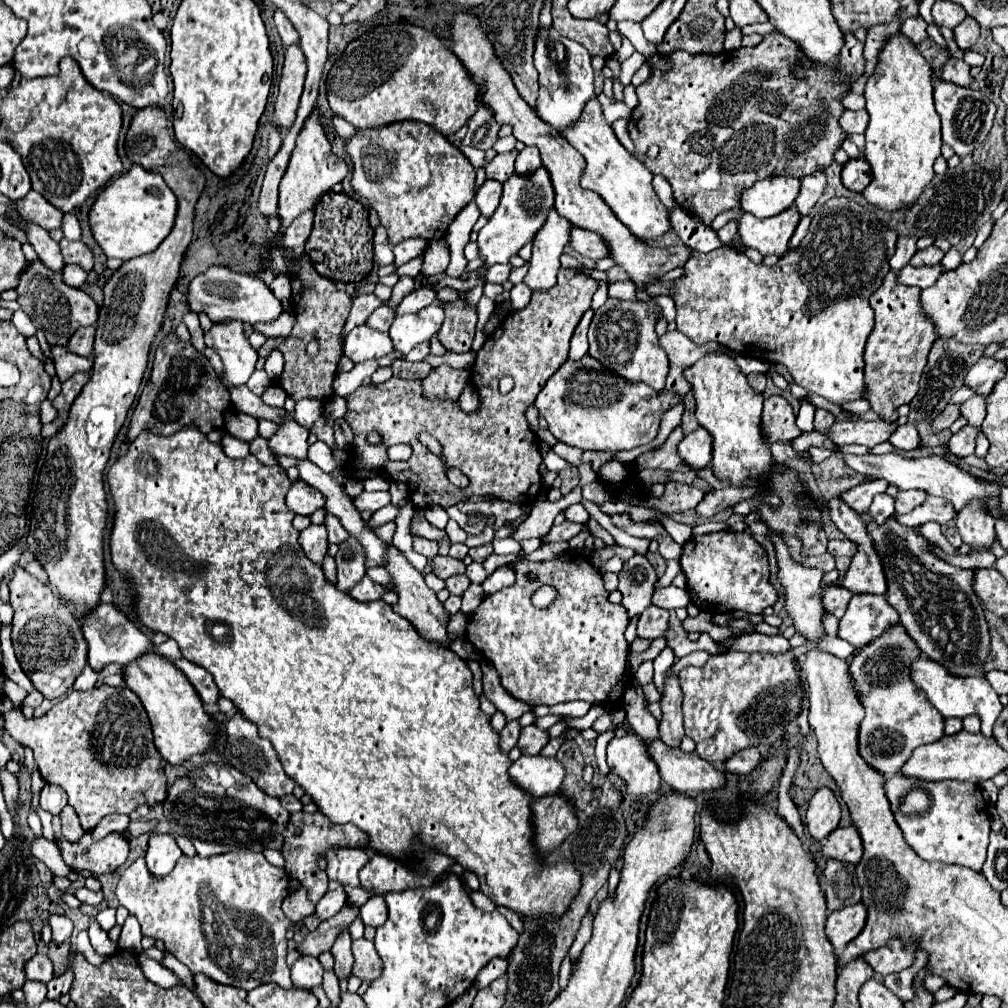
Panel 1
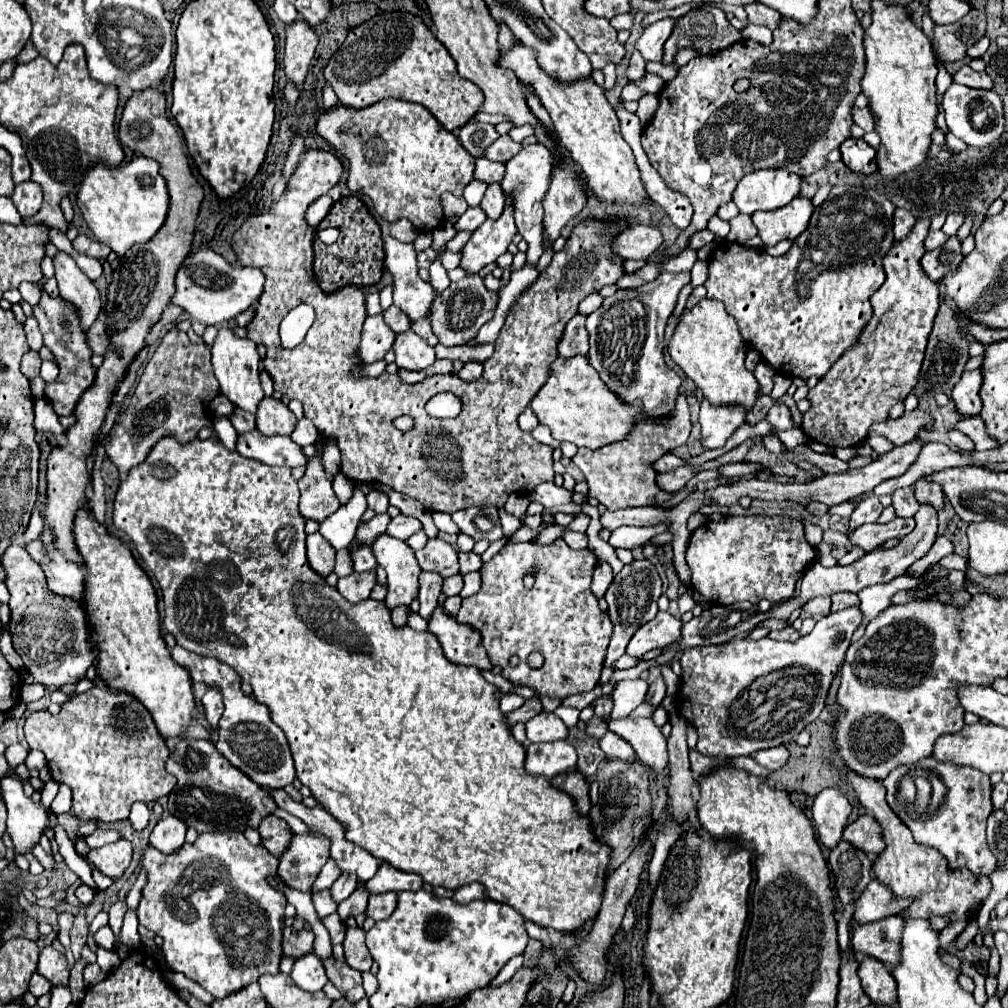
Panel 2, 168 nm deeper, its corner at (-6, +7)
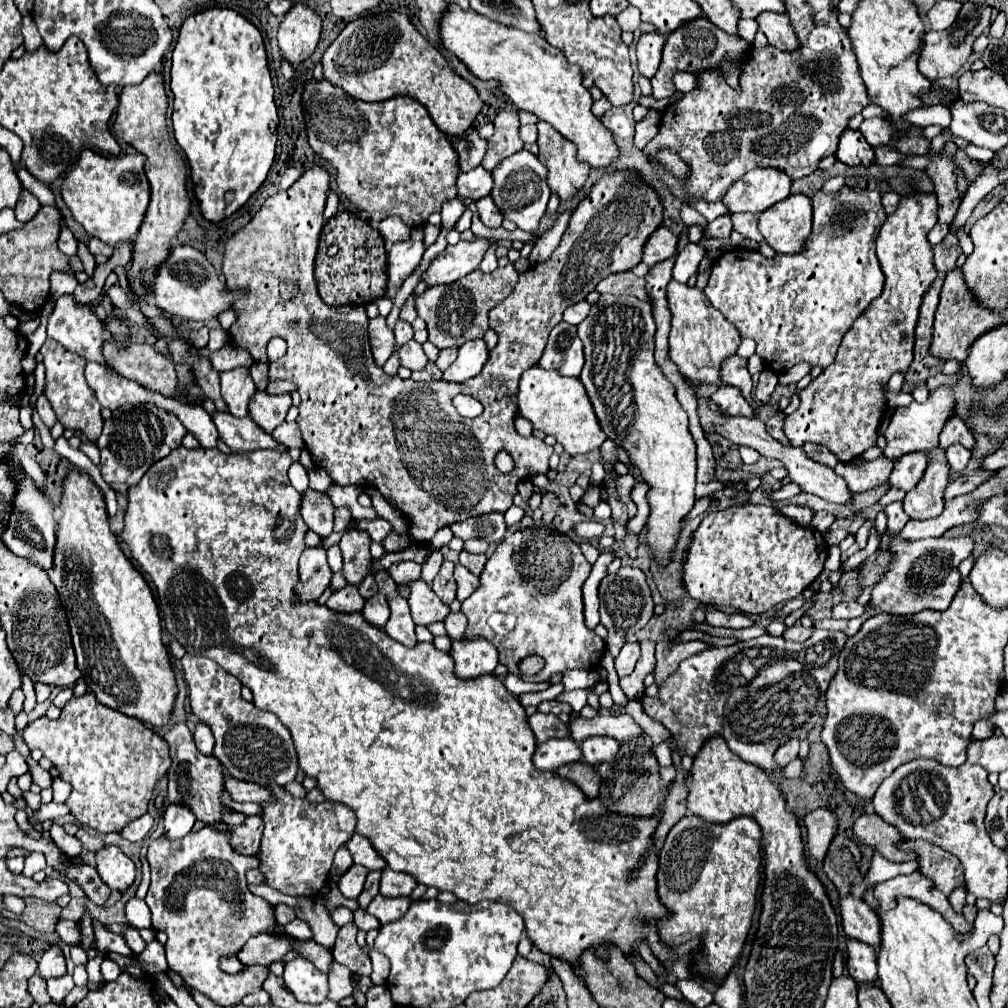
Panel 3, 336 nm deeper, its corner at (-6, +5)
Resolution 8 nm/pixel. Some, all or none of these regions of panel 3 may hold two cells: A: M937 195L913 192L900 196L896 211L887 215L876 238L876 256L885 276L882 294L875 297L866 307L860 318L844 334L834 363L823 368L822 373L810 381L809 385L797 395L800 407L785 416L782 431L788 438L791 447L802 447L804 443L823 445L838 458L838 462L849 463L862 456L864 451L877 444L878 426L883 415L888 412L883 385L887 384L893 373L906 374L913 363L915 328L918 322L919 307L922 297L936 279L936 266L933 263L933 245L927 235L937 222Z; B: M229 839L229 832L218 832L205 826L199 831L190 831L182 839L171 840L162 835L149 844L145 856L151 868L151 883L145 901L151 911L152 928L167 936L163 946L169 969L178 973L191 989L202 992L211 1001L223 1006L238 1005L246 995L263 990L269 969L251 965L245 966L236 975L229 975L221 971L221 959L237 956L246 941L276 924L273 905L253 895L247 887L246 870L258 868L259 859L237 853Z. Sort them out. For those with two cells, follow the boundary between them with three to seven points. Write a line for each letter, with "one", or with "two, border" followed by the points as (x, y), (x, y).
A: one
B: one

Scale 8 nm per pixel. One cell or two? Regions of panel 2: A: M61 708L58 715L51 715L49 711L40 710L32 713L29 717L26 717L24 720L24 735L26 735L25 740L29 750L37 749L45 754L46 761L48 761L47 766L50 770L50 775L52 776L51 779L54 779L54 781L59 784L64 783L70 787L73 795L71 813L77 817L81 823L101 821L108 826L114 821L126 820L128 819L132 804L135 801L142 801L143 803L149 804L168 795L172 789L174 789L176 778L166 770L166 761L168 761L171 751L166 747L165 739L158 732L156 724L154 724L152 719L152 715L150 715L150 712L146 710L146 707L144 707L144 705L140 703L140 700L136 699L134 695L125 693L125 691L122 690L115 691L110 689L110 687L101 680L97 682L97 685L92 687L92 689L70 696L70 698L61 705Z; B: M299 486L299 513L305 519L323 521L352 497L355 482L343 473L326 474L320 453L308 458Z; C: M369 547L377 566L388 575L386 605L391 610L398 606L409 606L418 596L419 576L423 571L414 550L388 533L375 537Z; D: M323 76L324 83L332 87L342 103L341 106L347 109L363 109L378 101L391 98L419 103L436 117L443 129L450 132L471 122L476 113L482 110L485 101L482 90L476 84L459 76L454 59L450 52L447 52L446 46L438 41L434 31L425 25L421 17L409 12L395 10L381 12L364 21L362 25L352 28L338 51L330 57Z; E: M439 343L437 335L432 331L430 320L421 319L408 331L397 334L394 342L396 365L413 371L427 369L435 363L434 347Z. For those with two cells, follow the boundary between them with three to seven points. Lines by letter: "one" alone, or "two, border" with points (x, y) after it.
A: one
B: two, border (332, 477), (333, 492), (341, 503)
C: one
D: one
E: two, border (411, 327), (422, 337), (433, 347)

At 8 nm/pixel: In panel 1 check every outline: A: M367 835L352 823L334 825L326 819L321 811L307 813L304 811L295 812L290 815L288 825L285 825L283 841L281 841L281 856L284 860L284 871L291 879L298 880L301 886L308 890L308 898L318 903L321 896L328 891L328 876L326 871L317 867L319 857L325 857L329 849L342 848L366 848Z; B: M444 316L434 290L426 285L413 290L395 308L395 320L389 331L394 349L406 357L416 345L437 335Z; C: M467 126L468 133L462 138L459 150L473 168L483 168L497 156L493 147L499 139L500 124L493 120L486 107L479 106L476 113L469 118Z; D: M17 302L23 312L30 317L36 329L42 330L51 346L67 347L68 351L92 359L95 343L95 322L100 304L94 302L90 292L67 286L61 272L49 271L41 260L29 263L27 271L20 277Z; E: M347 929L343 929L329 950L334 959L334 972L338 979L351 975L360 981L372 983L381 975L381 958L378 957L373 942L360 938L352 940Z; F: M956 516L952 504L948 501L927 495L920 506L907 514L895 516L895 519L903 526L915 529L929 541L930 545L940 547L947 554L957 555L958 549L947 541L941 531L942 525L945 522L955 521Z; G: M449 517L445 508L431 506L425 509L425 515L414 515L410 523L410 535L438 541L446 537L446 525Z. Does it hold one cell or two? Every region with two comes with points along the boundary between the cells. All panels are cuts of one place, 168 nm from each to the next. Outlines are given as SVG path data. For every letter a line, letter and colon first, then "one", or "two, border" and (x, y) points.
A: one
B: two, border (437, 302), (429, 303), (413, 312), (395, 315)
C: two, border (462, 145), (470, 145), (480, 149), (492, 149)
D: two, border (94, 325), (81, 326), (71, 336), (66, 344), (67, 346)
E: two, border (352, 940), (350, 942), (353, 959), (351, 974)
F: two, border (941, 525), (931, 520), (921, 523), (914, 528)
G: two, border (425, 516), (425, 519), (431, 525), (444, 531)

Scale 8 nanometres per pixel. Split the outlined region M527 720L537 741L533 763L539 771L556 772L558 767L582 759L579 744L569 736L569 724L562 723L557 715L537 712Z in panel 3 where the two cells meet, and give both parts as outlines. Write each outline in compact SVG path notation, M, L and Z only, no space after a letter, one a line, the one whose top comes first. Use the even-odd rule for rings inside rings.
M537 712L527 718L530 730L533 731L537 744L548 739L562 739L569 736L569 724L562 723L553 713Z
M566 736L562 739L548 739L537 744L533 763L539 771L556 772L558 767L575 763L581 759L579 744L573 741L570 736Z

